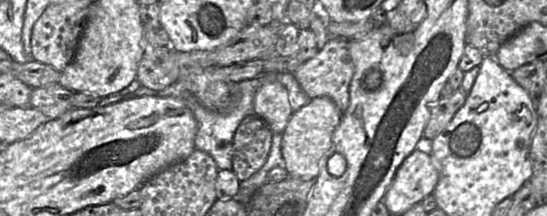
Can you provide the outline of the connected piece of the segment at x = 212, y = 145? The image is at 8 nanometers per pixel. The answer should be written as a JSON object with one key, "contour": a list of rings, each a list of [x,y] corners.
{"contour":[[[257,77],[237,83],[235,85],[235,106],[226,113],[219,113],[205,108],[192,94],[176,83],[162,90],[158,90],[157,95],[149,96],[175,97],[184,100],[193,112],[197,122],[195,148],[209,154],[214,159],[219,170],[232,170],[233,139],[235,131],[245,117],[254,114],[254,97],[257,90],[265,81],[267,81],[266,77]]]}

